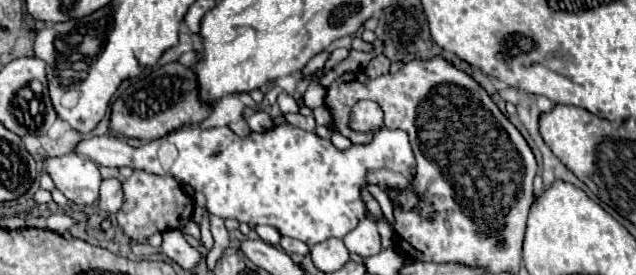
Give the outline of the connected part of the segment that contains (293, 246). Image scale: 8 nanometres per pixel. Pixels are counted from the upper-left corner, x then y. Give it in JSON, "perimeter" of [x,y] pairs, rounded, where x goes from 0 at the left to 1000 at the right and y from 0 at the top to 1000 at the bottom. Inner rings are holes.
{"perimeter":[[[447,858],[447,865],[440,873],[440,895],[443,895],[453,924],[472,924],[472,931],[484,924],[484,895],[481,895],[481,887],[475,887],[472,873],[453,865],[453,858]]]}

